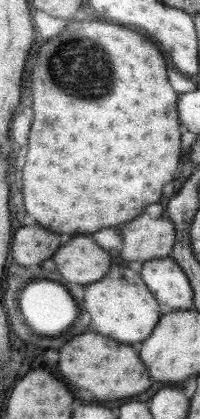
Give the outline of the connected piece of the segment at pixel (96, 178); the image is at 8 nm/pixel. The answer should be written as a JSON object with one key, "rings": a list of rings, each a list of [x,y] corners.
{"rings":[[[70,20],[68,27],[46,41],[36,57],[34,71],[31,71],[29,87],[32,87],[32,109],[34,109],[34,121],[30,125],[28,135],[28,153],[26,163],[22,167],[22,195],[24,195],[24,209],[30,217],[34,217],[44,229],[50,229],[54,233],[94,233],[102,227],[114,227],[118,223],[126,223],[140,215],[148,203],[156,203],[162,195],[162,187],[174,179],[178,161],[180,161],[180,131],[178,131],[178,117],[176,117],[176,93],[166,81],[166,63],[162,53],[156,49],[154,43],[144,39],[142,35],[124,29],[120,25],[110,25],[104,21],[82,21],[74,23]]]}

